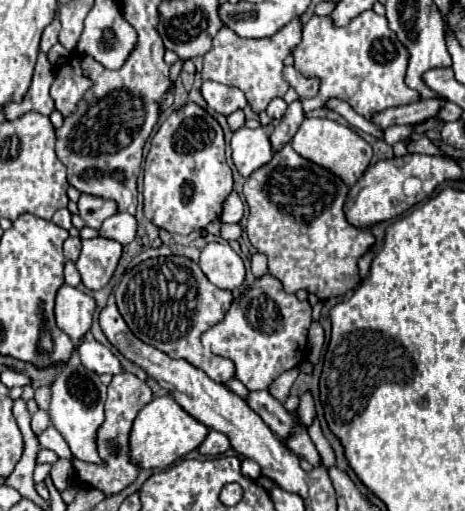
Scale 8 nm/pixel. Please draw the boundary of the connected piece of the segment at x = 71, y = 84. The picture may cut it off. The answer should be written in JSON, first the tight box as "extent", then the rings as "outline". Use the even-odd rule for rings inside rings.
{"extent":[50,55,92,117],"outline":[[[70,55],[70,59],[58,67],[50,95],[56,101],[56,109],[66,117],[76,109],[80,95],[84,95],[88,87],[92,87],[92,83],[88,83],[80,71],[80,55]]]}

